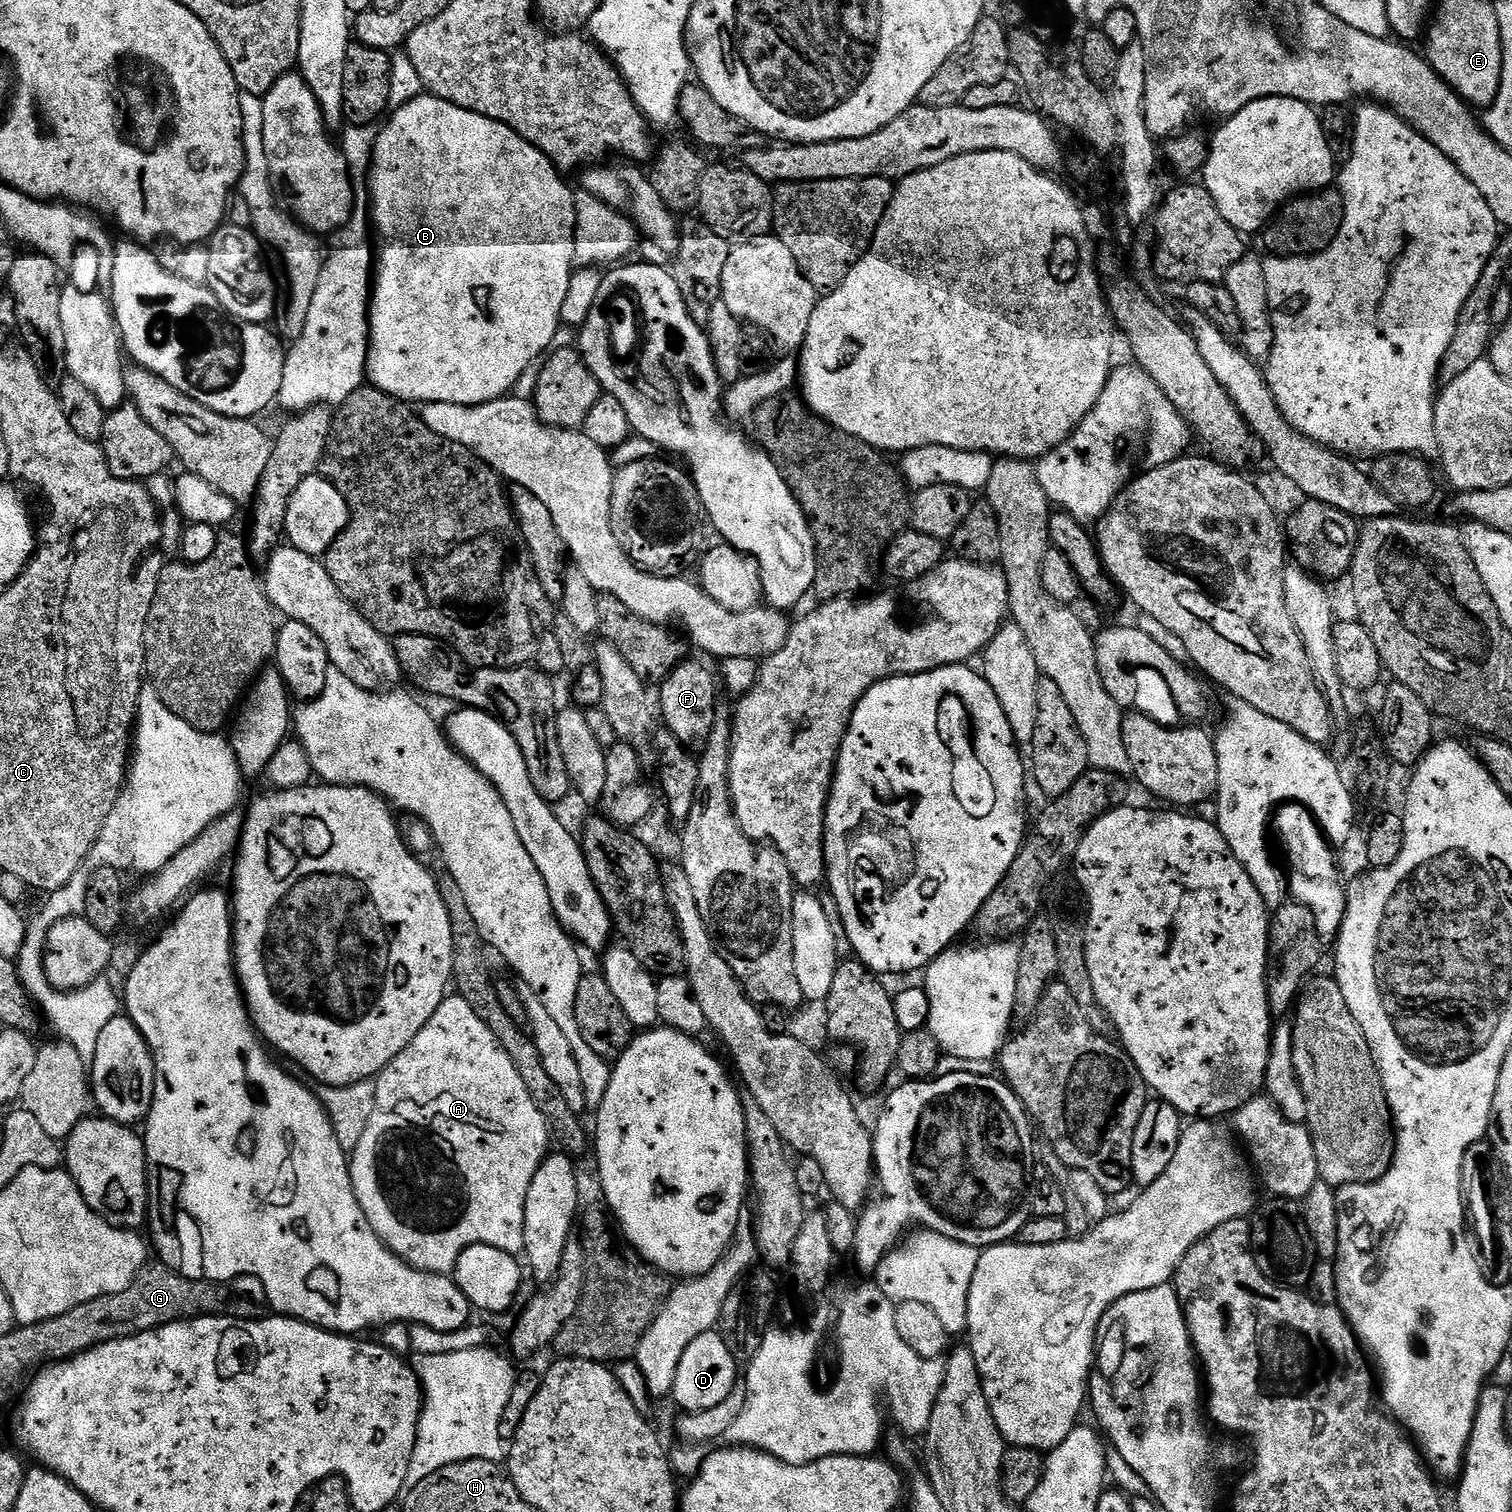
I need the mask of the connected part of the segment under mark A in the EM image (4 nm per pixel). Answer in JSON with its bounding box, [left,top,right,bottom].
[348,994,550,1273]

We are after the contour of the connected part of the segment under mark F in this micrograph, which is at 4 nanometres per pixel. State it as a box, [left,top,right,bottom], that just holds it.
[658,659,718,750]

